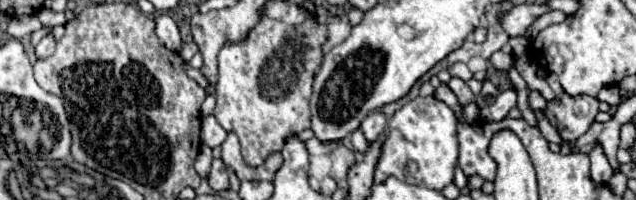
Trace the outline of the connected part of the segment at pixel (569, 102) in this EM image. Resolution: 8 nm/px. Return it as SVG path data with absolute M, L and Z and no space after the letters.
M549 73L547 83L557 95L557 101L549 103L549 107L545 109L547 119L565 141L577 141L579 135L583 135L593 123L593 117L599 111L599 101L589 95L569 97L563 91L557 75Z

